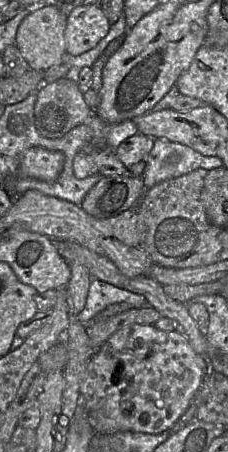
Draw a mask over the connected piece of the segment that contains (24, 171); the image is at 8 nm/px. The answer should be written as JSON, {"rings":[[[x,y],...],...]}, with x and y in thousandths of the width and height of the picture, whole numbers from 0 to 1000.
{"rings":[[[140,325],[92,343],[79,392],[241,400],[276,376],[285,343],[184,325]]]}

